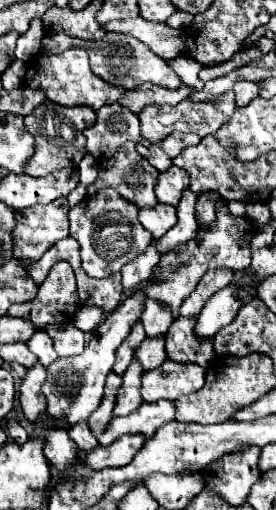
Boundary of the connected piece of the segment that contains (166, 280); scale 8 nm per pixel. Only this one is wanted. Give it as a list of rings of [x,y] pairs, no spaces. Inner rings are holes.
[[[225,203],[219,205],[219,213],[217,213],[217,221],[215,225],[209,227],[209,231],[203,235],[201,243],[193,241],[187,243],[179,253],[167,253],[161,257],[159,261],[159,281],[161,283],[153,283],[151,287],[145,289],[147,297],[159,301],[161,305],[169,307],[173,317],[179,317],[179,307],[183,303],[183,299],[197,287],[199,279],[205,275],[205,271],[209,269],[219,269],[219,267],[227,267],[227,269],[245,269],[251,263],[251,251],[249,251],[249,241],[251,237],[257,233],[257,227],[253,225],[253,221],[249,221],[247,217],[239,219],[239,217],[231,217],[229,209]]]

